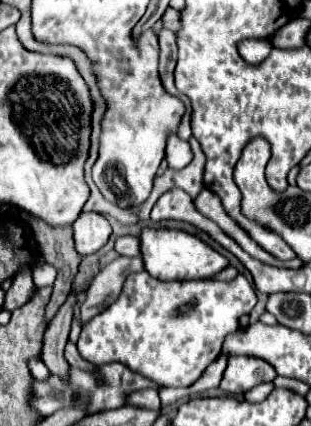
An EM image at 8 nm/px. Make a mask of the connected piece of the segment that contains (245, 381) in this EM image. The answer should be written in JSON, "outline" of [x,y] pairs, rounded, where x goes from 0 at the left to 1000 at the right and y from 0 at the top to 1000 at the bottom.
{"outline":[[[794,833],[736,838],[730,866],[717,876],[711,913],[736,927],[781,927],[833,899],[878,894],[891,885],[878,857],[852,852],[846,843],[814,843]]]}

